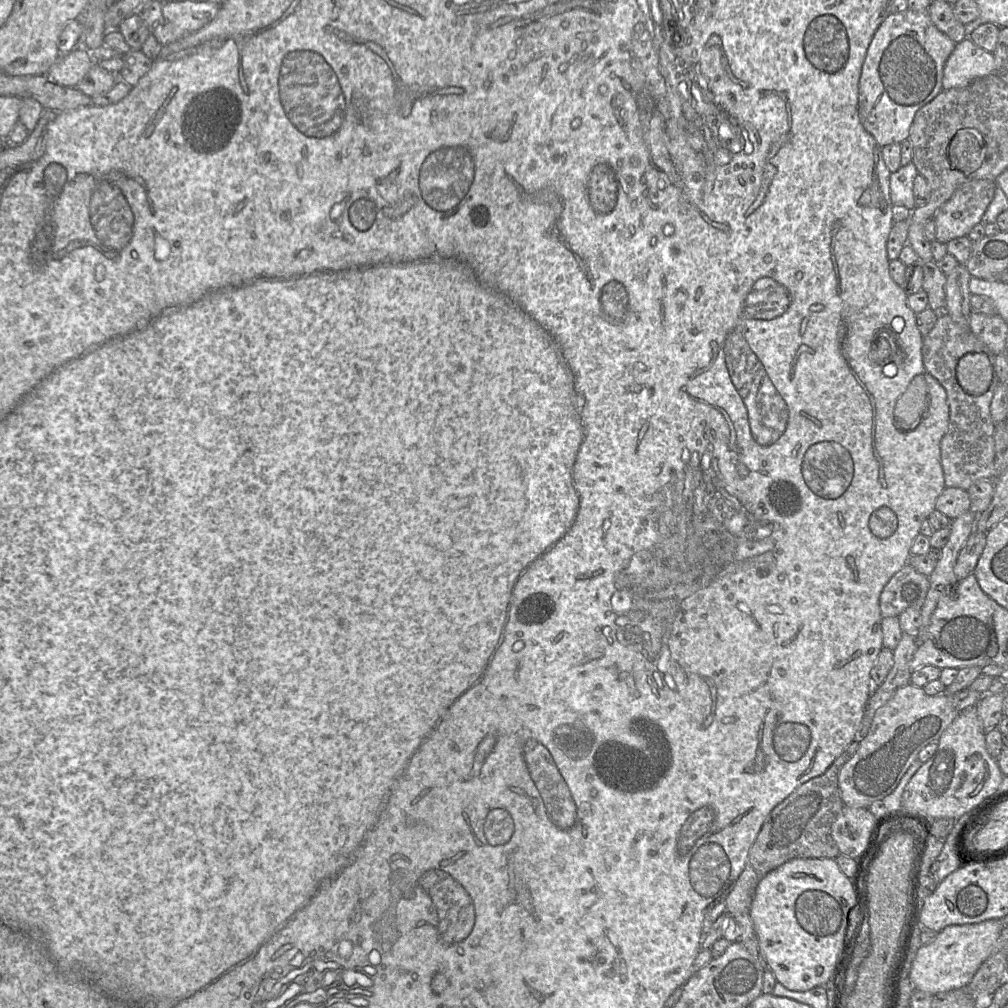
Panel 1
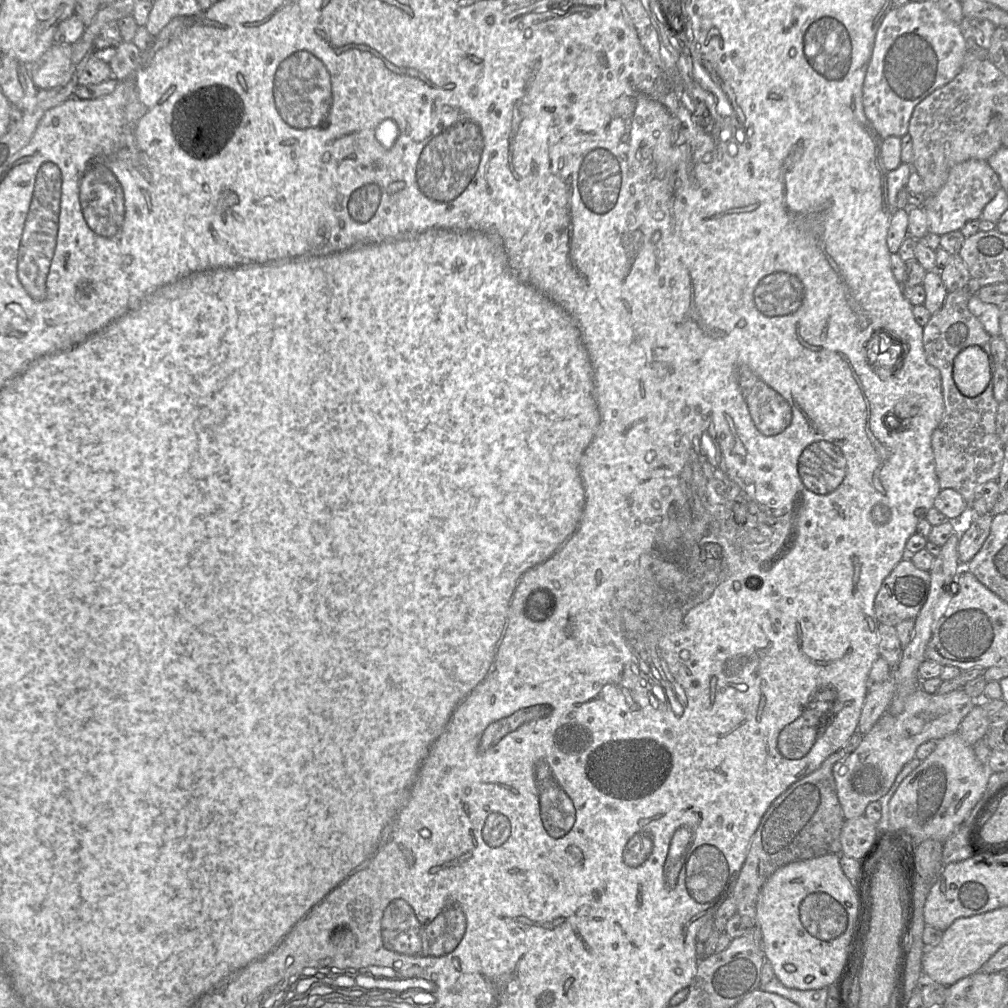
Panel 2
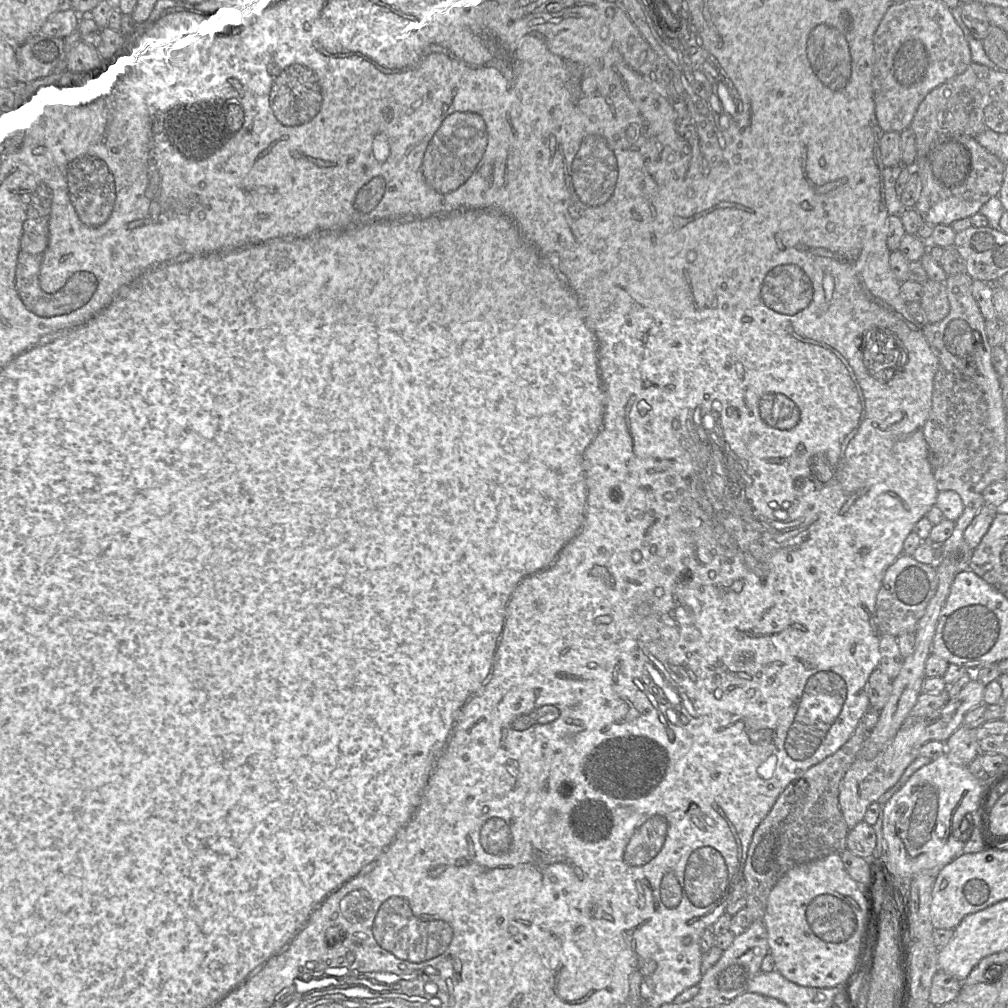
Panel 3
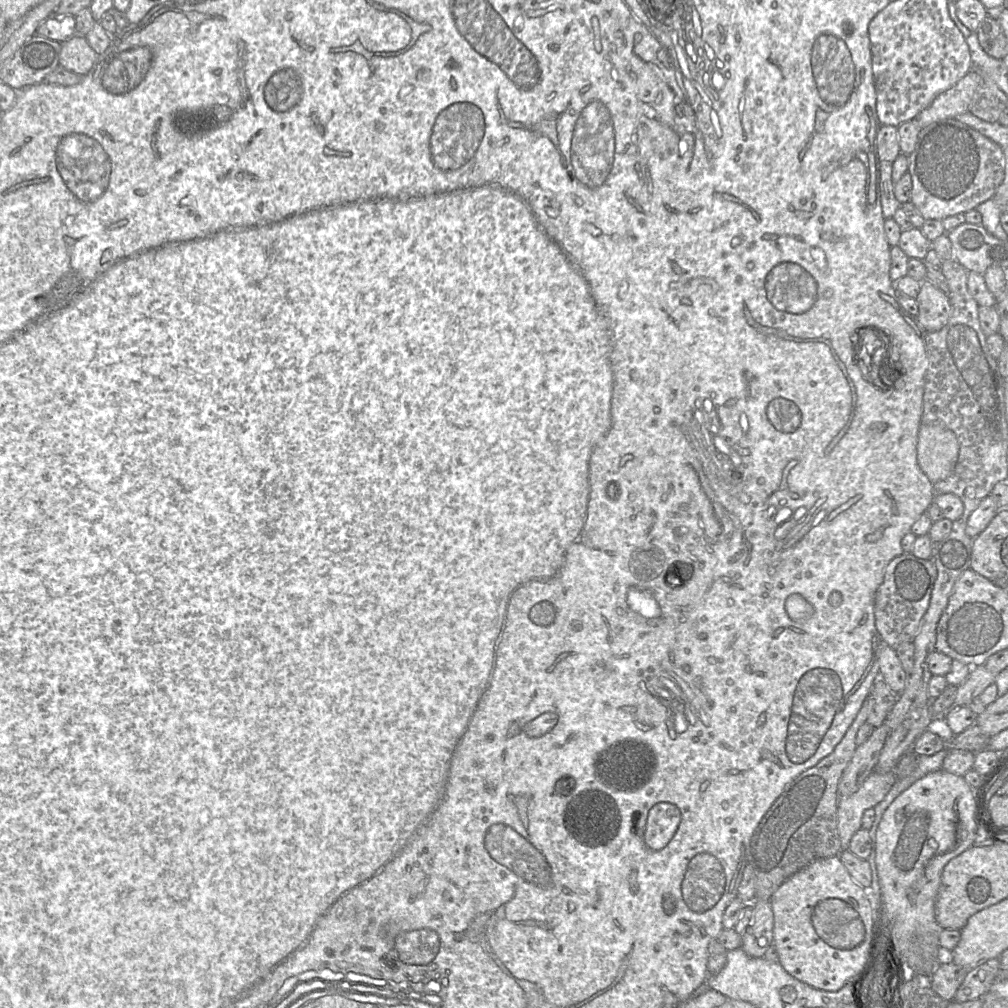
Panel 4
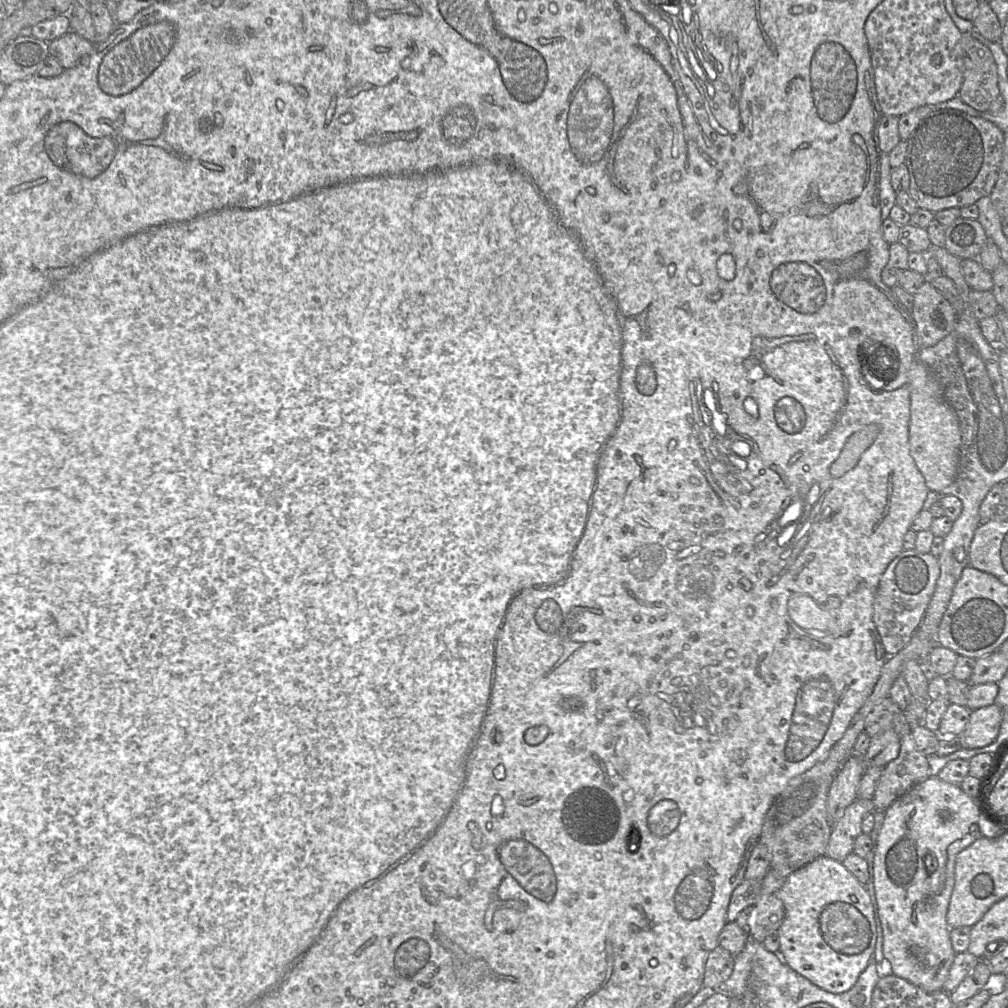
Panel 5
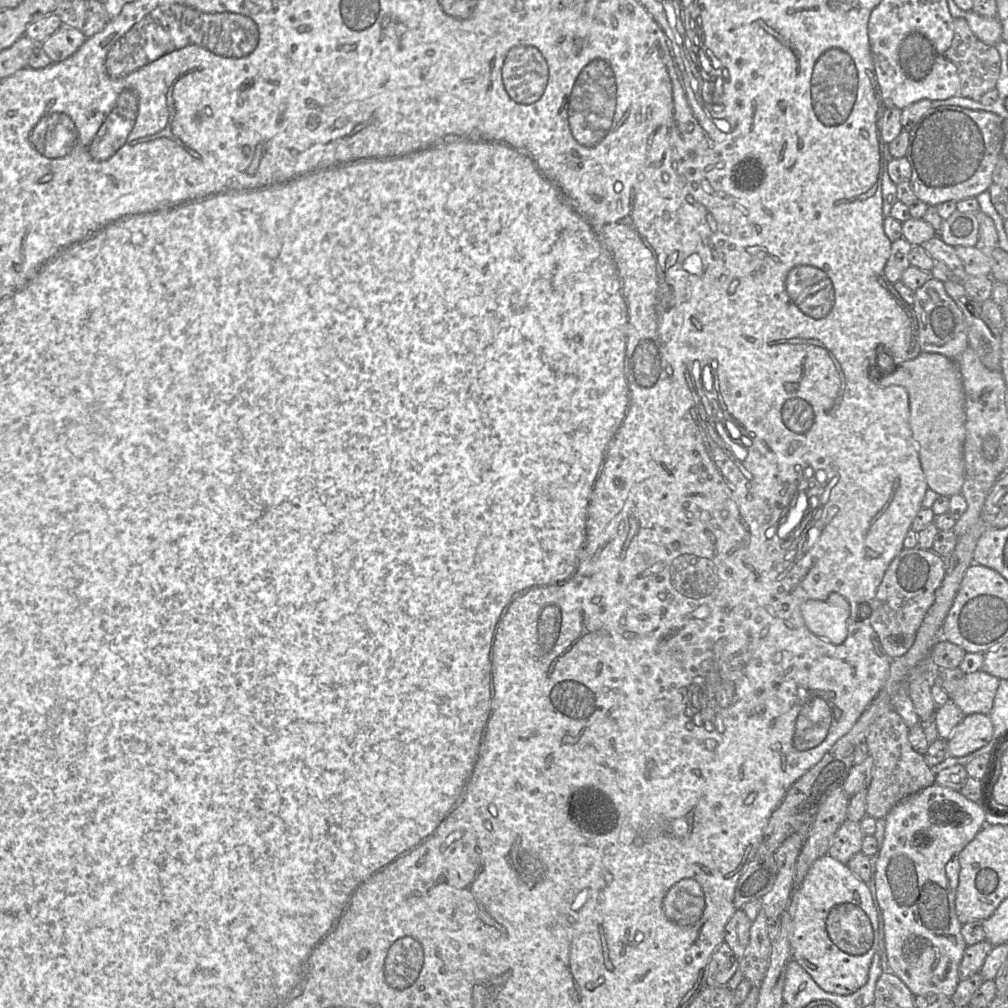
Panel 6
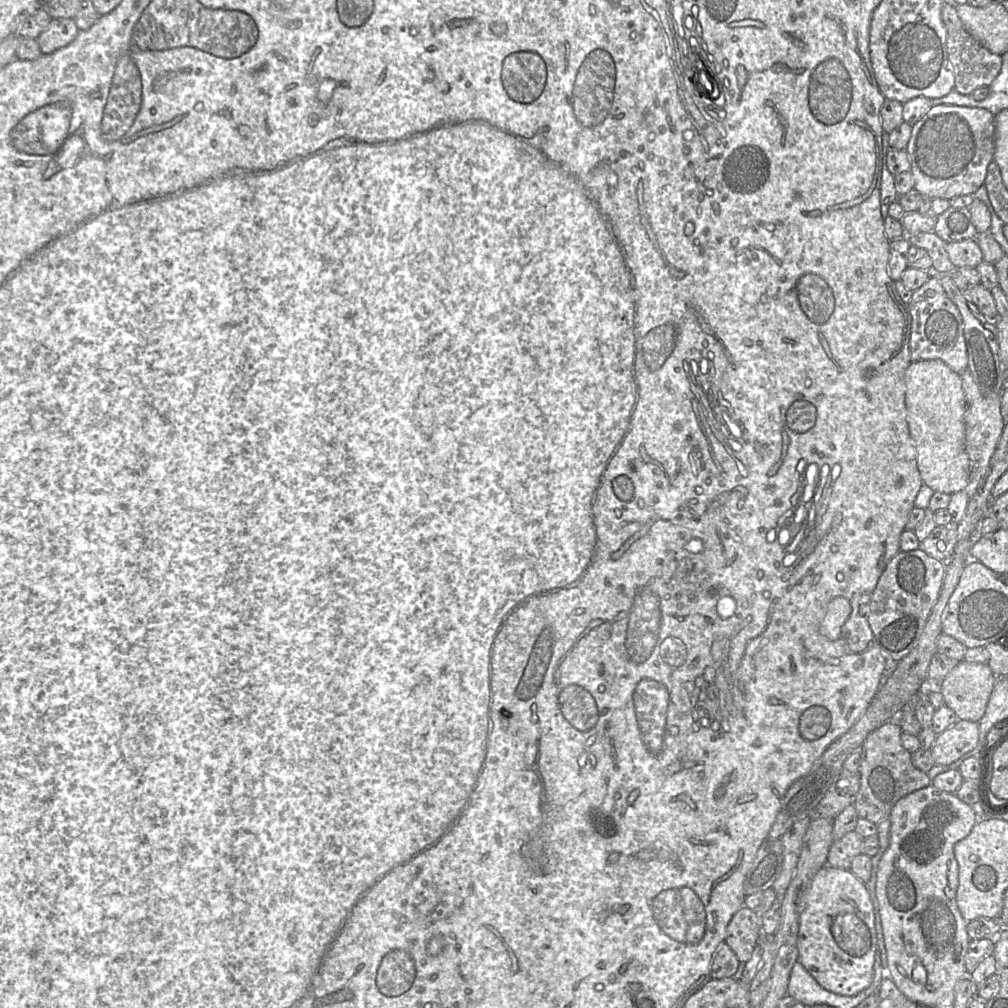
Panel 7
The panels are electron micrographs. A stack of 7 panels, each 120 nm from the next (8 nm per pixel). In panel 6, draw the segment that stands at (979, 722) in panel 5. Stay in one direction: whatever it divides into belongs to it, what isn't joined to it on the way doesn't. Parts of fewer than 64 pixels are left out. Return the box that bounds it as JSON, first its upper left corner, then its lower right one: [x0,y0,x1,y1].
[947,715,994,757]

